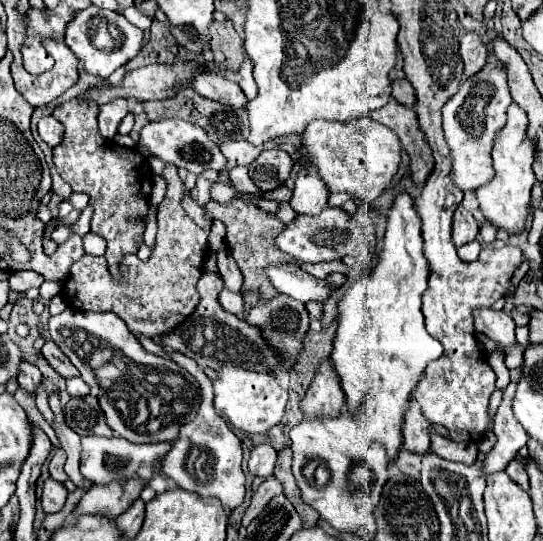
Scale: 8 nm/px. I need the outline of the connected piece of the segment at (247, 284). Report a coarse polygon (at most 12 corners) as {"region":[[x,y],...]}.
{"region":[[252,201],[204,205],[226,225],[228,249],[244,283],[272,299],[264,265],[294,263],[272,241],[284,223]]}

